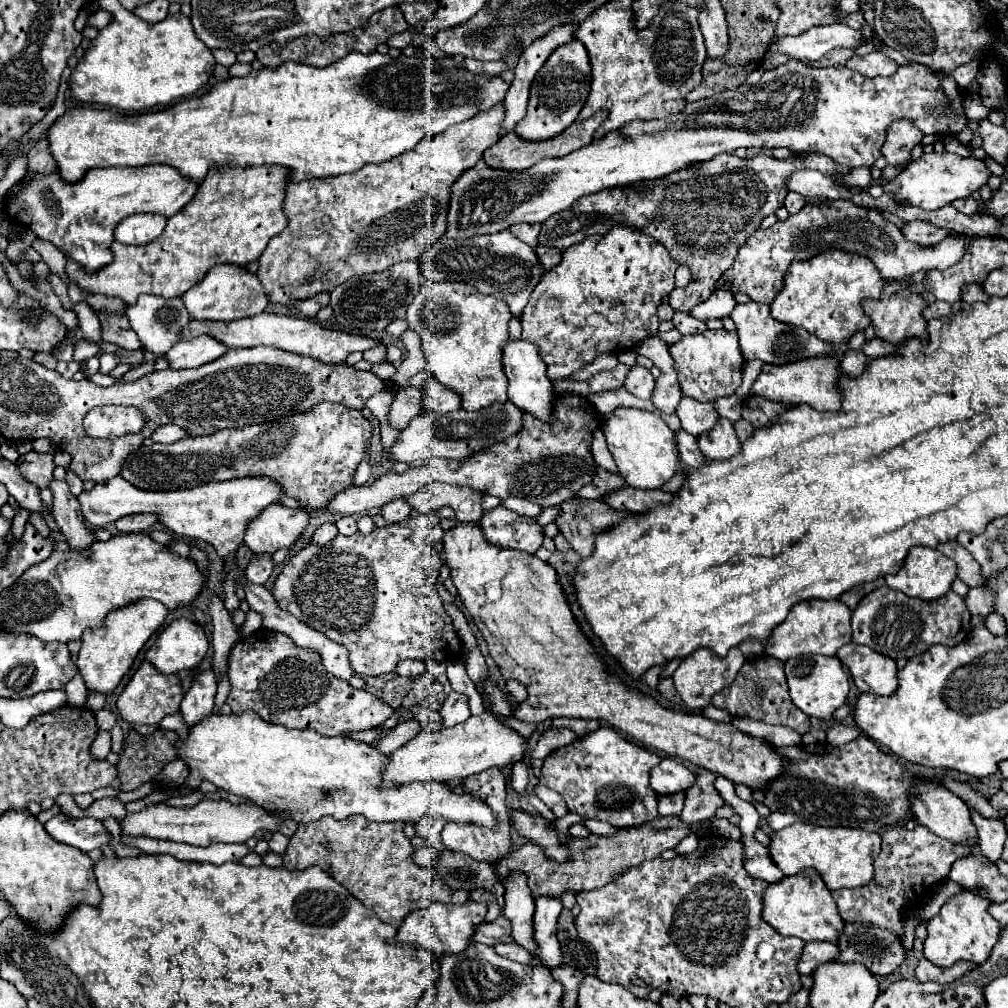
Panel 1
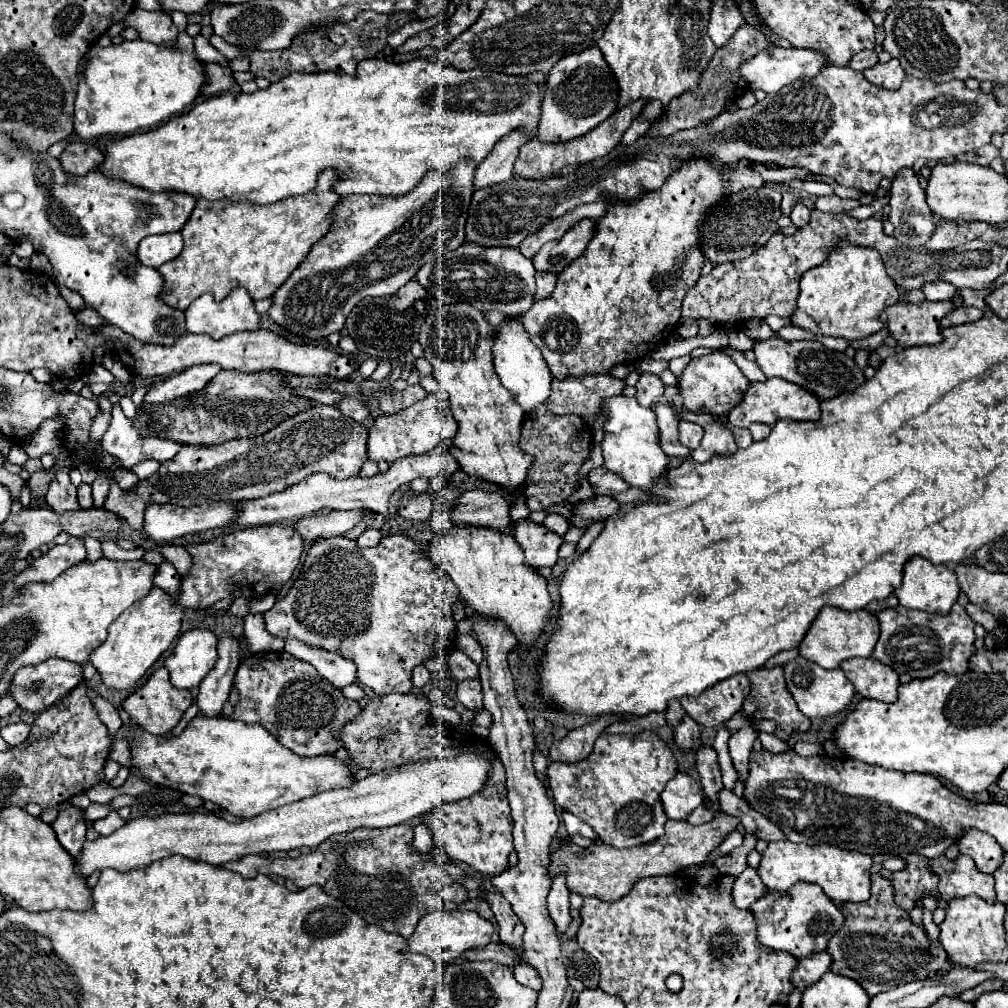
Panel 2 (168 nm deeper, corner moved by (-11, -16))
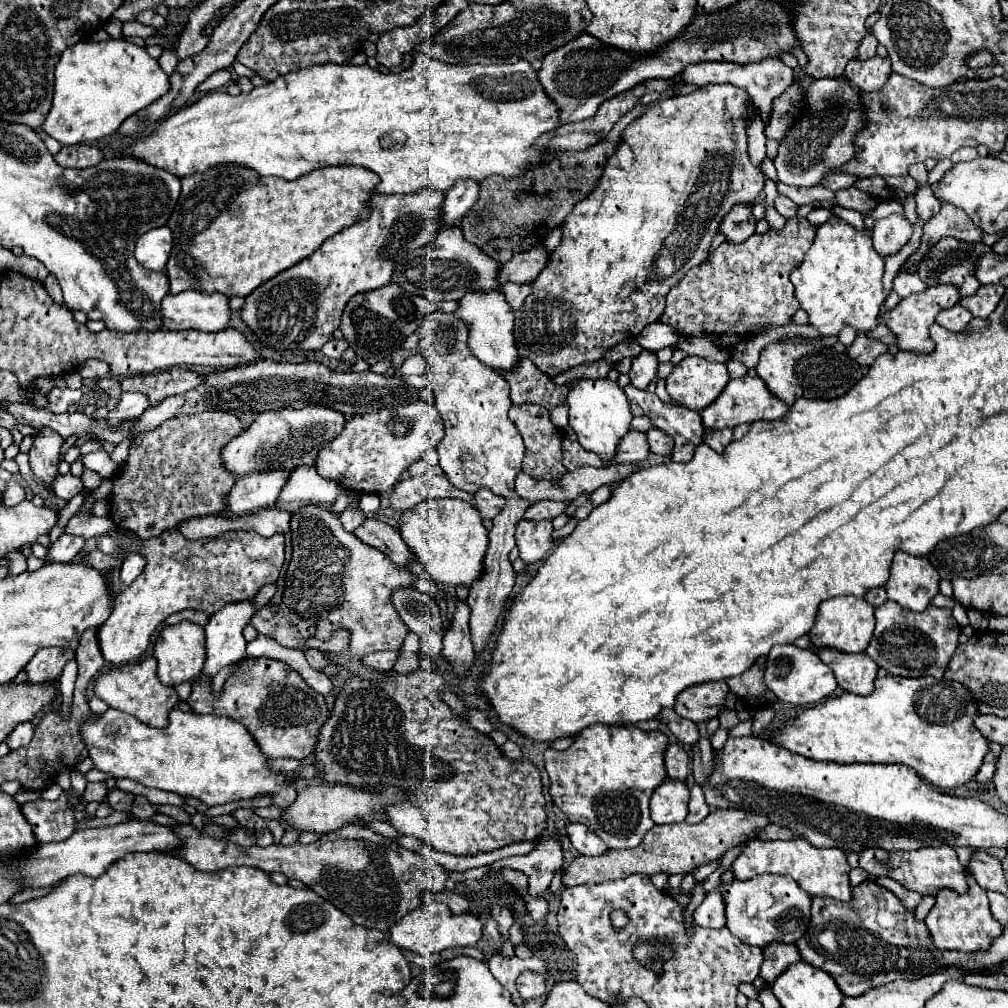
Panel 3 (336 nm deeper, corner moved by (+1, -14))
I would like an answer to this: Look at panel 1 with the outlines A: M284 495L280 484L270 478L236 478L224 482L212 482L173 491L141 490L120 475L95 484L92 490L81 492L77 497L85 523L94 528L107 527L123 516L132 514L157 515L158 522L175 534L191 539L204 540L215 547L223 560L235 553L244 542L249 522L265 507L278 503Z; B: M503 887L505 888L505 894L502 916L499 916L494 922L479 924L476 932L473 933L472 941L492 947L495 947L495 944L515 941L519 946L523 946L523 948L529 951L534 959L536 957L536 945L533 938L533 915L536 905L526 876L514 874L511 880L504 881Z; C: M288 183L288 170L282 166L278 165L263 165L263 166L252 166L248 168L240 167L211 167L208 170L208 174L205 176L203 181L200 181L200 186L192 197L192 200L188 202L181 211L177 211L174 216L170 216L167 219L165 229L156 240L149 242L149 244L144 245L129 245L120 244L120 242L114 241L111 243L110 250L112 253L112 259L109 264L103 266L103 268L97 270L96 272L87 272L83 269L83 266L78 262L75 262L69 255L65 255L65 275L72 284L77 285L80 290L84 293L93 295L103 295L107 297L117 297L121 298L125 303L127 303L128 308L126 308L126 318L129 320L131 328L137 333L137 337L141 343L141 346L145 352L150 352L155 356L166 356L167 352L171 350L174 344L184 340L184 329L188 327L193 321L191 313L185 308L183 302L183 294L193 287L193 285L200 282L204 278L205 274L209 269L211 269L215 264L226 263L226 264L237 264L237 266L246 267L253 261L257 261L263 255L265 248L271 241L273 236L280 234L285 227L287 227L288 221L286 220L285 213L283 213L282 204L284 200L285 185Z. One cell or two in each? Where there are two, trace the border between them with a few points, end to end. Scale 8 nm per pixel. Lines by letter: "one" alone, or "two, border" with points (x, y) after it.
A: one
B: two, border (502, 916), (510, 922), (511, 935), (514, 940)
C: two, border (181, 297), (165, 298), (159, 295), (144, 293), (128, 307)

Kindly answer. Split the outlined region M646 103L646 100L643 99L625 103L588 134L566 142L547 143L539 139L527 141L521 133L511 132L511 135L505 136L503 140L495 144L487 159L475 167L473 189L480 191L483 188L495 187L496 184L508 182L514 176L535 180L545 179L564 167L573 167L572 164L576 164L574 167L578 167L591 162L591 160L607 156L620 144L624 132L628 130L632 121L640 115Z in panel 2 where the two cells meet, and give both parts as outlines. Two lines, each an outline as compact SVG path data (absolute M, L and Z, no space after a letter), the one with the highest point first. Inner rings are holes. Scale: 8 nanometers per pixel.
M643 99L625 103L625 105L616 109L609 118L606 118L604 122L598 124L588 134L584 134L584 136L579 138L555 143L542 142L539 139L526 141L526 144L520 147L516 157L513 167L514 176L535 180L545 179L551 177L554 172L559 172L564 167L573 167L572 164L576 164L574 167L578 167L591 162L591 160L607 156L609 152L612 152L620 144L624 132L628 130L632 121L640 115L646 103L646 100Z
M511 132L503 140L495 144L491 155L475 167L473 172L473 189L495 187L496 184L508 182L514 177L513 167L520 147L526 144L527 139L518 132Z

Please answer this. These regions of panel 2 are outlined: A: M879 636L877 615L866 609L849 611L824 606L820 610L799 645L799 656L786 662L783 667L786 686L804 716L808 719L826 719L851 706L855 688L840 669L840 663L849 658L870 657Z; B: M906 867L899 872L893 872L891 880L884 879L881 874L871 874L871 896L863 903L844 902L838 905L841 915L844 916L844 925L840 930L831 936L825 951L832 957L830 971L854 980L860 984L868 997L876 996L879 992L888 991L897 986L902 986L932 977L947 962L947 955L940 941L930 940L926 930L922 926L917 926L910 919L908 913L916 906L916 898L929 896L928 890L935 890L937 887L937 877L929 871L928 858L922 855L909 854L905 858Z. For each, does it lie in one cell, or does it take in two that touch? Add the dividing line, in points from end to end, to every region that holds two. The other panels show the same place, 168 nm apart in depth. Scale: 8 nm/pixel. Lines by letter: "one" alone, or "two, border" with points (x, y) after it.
A: two, border (799, 655), (815, 661), (825, 668), (838, 667)
B: two, border (891, 880), (894, 901), (908, 912)

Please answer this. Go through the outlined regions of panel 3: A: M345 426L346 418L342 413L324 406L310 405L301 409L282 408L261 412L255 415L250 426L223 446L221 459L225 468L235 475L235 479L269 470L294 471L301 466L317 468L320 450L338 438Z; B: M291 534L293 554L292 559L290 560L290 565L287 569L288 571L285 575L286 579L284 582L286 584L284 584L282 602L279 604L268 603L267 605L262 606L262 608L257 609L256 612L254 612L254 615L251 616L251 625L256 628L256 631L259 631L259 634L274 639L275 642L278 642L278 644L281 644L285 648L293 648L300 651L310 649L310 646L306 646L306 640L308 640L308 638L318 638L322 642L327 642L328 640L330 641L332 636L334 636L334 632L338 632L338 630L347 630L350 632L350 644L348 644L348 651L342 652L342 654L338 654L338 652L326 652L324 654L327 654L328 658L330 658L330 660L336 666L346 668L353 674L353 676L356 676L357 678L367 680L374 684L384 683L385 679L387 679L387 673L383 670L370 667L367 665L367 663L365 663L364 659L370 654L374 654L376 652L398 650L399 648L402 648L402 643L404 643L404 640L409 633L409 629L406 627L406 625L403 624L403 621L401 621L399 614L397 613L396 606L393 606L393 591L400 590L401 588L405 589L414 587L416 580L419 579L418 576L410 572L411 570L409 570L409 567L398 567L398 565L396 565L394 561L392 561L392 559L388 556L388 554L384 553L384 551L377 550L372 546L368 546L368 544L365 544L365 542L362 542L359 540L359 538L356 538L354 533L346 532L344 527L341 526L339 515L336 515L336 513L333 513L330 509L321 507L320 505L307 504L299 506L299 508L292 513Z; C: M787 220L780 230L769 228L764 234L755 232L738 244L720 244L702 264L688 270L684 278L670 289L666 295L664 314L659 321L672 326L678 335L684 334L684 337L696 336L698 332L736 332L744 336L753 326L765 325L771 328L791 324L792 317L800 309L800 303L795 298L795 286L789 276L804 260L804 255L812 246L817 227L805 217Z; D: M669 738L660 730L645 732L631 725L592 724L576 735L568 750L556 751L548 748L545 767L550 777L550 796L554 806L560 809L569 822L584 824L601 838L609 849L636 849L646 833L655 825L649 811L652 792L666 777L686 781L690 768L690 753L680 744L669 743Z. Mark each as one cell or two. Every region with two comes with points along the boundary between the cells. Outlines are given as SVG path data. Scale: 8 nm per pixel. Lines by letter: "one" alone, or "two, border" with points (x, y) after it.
A: one
B: one
C: one
D: two, border (669, 743), (665, 748), (663, 757), (667, 776)

